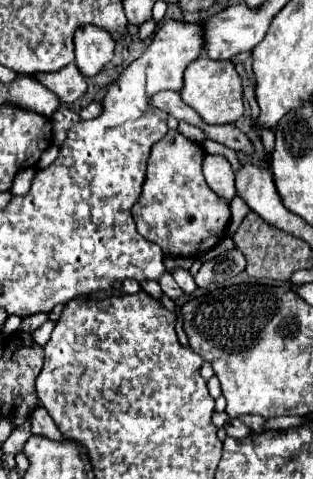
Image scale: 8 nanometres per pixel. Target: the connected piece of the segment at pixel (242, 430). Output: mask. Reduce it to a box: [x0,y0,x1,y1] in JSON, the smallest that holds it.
[225,419,251,439]

